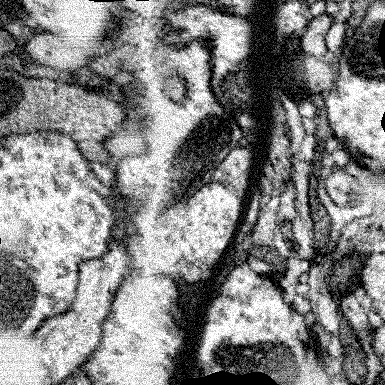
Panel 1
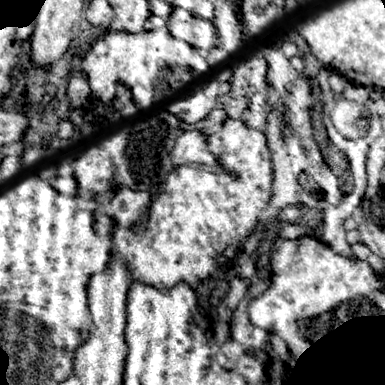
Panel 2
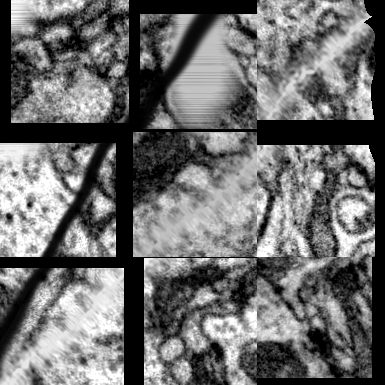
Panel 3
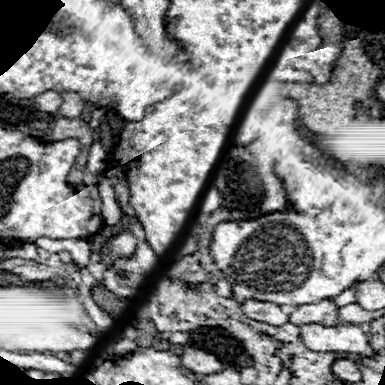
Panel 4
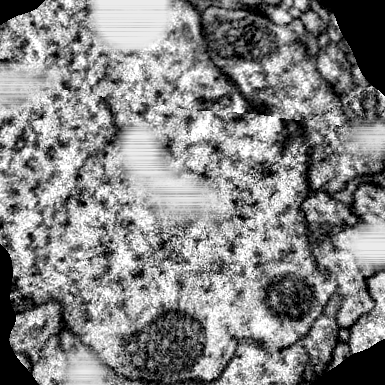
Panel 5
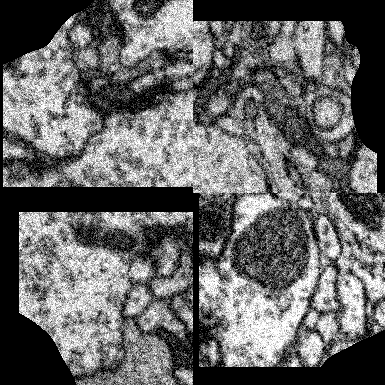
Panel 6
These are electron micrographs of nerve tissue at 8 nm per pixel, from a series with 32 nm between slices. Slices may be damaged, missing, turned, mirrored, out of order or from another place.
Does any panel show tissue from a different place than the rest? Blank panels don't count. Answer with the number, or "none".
5

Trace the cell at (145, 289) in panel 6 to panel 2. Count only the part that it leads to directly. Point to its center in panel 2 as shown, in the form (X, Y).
(67, 184)

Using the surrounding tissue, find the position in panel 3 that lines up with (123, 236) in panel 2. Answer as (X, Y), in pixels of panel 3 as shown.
(79, 235)

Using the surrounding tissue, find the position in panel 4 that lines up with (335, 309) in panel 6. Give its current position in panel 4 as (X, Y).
(337, 320)

